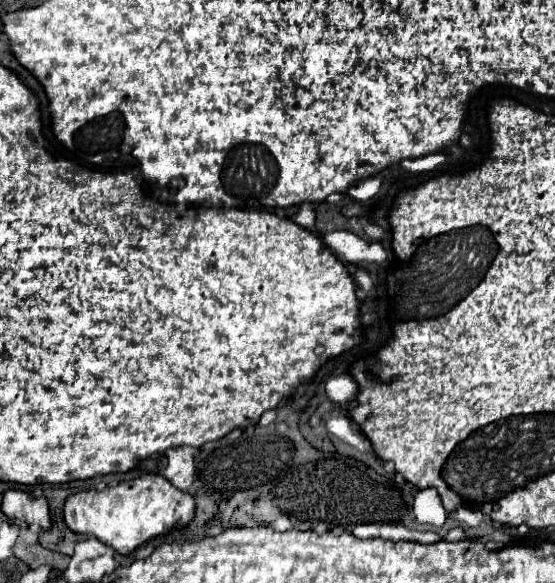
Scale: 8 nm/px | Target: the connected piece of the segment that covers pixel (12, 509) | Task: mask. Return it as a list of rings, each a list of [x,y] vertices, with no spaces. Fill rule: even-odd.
[[[9,489],[3,495],[1,511],[11,517],[11,519],[23,519],[25,523],[35,523],[41,529],[51,527],[51,517],[49,517],[49,505],[45,497],[31,497],[23,491]]]

